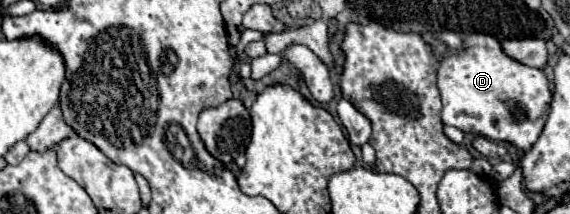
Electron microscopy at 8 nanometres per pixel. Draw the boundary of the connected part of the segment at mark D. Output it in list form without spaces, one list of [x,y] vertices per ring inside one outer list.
[[[490,34],[464,36],[462,48],[440,60],[436,84],[442,98],[440,116],[444,124],[454,126],[464,134],[506,142],[516,150],[519,160],[538,140],[550,112],[552,92],[546,74],[512,60]]]

